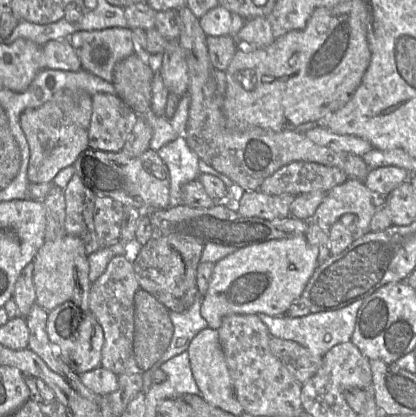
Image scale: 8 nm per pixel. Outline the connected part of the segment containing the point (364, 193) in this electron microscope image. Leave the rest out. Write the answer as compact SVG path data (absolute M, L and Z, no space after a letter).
M348 178L326 193L314 214L313 221L328 229L338 222L342 215L354 214L358 219L358 231L353 235L357 239L371 231L370 221L375 211L375 195L363 181Z

